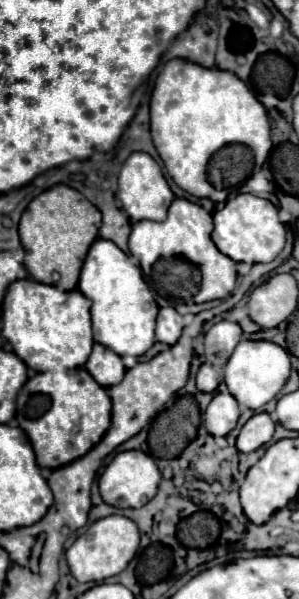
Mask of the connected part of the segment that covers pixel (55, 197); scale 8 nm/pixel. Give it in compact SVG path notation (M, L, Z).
M55 184L31 200L19 222L19 236L25 248L25 268L37 282L73 290L79 282L79 272L87 250L99 234L101 212L77 190Z

